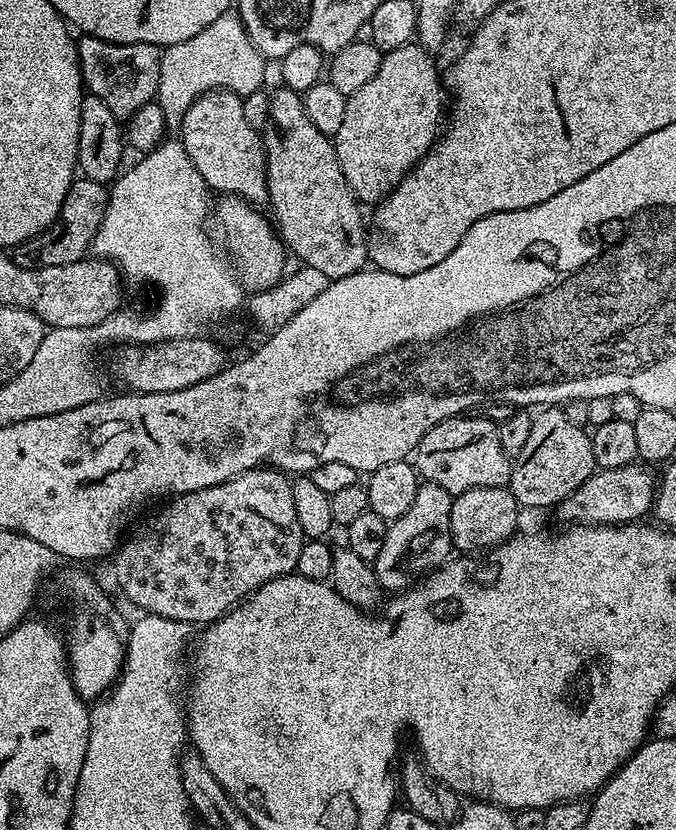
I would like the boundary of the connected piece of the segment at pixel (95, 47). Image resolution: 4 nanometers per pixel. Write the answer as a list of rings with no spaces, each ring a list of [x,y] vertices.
[[[81,35],[76,40],[76,53],[85,89],[91,95],[102,98],[110,114],[114,114],[120,121],[127,121],[142,106],[156,100],[161,53],[157,45],[119,44]]]

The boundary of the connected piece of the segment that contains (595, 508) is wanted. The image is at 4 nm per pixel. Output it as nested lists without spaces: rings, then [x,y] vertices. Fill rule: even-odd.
[[[637,462],[622,467],[597,469],[562,503],[555,505],[554,513],[561,520],[561,525],[575,526],[577,524],[629,524],[635,523],[655,505],[655,495],[658,487],[656,476],[647,465]]]

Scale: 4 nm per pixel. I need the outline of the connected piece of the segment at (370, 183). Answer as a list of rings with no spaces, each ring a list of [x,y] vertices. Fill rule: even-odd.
[[[413,42],[406,46],[398,46],[398,50],[383,53],[378,66],[378,74],[362,86],[346,102],[346,115],[342,117],[342,126],[334,137],[338,166],[356,195],[364,206],[375,206],[389,196],[402,182],[406,173],[416,167],[416,163],[427,154],[428,149],[438,139],[440,124],[440,88],[442,92],[442,76],[436,73],[436,64],[431,60],[430,52]]]

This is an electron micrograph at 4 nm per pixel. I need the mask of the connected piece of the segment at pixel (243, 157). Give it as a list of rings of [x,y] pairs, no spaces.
[[[225,88],[202,94],[180,119],[178,131],[178,139],[186,154],[190,154],[194,170],[202,174],[213,193],[236,197],[253,206],[268,204],[264,141],[257,128],[246,123],[244,101],[239,94]]]

